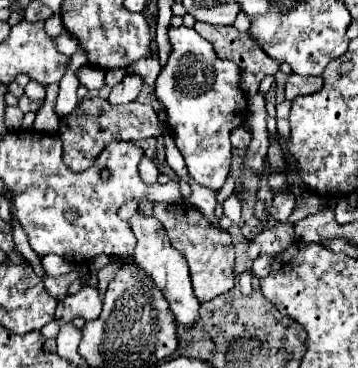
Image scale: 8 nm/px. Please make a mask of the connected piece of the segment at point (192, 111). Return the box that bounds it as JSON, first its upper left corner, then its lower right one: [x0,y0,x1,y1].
[157,26,247,190]

